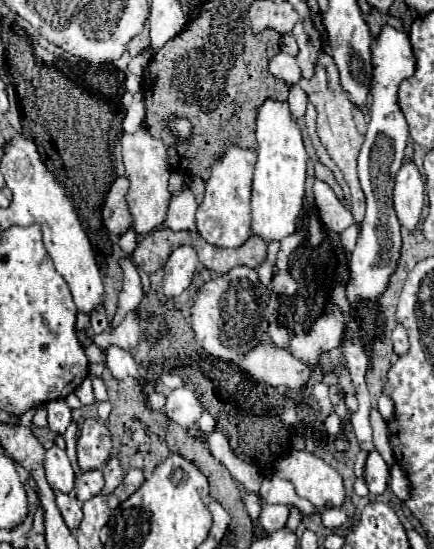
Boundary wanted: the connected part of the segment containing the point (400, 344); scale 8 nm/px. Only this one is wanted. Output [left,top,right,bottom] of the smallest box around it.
[393,325,409,355]

